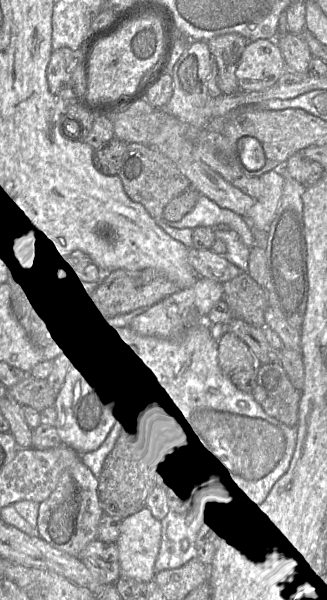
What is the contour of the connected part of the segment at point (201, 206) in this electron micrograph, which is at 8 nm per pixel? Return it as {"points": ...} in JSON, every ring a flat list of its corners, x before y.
{"points":[[200,195,193,209,179,221,162,221,173,228,213,227,226,224,238,233,243,243,251,248,254,245,254,230,248,221,231,210,218,206,214,201]]}

